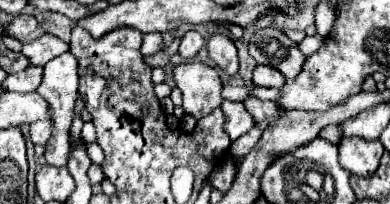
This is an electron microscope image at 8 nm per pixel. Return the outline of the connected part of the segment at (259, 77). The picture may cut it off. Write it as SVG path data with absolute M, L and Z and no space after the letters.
M256 66L252 72L252 82L256 86L266 86L266 88L280 88L280 84L284 84L284 76L280 76L280 72L276 72L276 68L270 66Z

